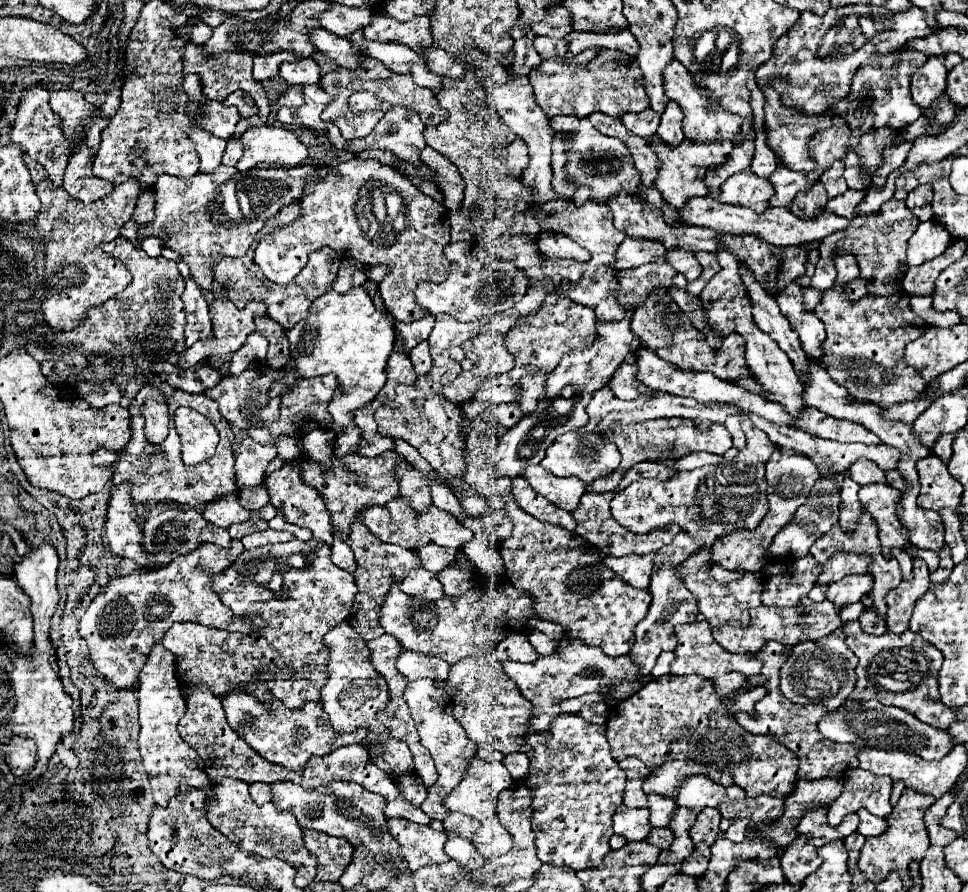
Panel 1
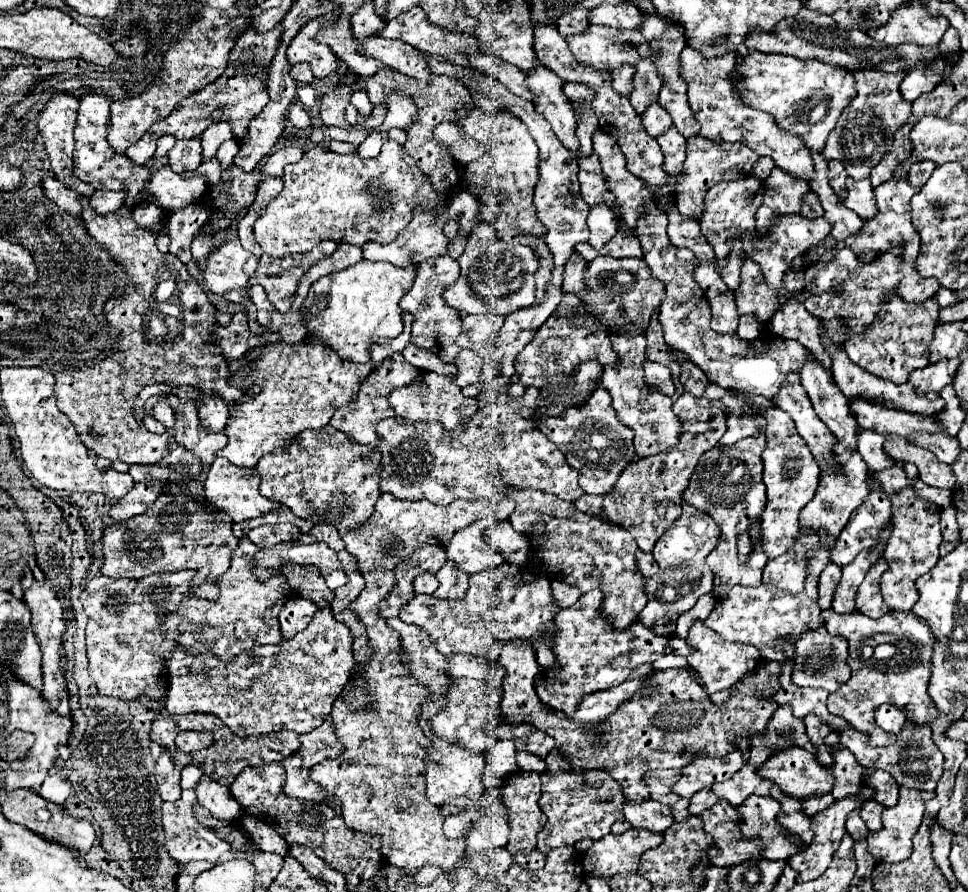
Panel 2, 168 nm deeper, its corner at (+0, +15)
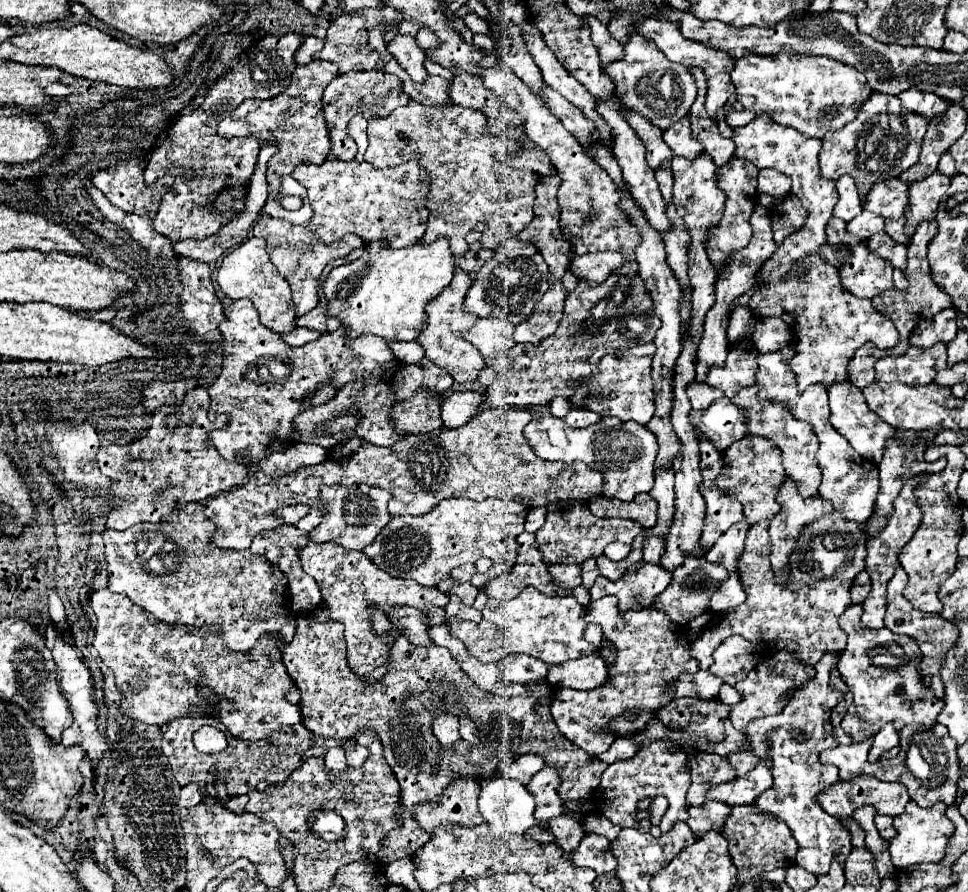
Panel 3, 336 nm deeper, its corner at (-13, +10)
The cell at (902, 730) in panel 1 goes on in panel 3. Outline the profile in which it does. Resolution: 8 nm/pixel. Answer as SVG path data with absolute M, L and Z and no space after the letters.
M888 722L888 724L880 730L880 734L878 734L878 736L874 736L872 754L868 756L868 758L870 758L870 762L874 762L874 760L878 758L878 754L882 754L882 752L886 752L886 750L890 750L890 748L898 746L898 742L900 742L900 734L898 734L898 730L894 728L894 724L890 724L890 722Z

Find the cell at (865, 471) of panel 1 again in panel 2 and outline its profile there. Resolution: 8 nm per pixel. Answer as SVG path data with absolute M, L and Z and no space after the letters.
M811 355L811 361L805 363L801 371L801 383L813 403L815 413L819 415L829 431L837 435L837 439L849 447L857 447L857 421L849 415L849 399L833 385L831 375L821 367L821 363Z

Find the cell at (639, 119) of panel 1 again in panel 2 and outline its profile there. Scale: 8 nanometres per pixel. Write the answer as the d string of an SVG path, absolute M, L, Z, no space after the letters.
M659 103L651 105L641 117L643 117L643 125L651 137L659 137L661 133L665 133L665 129L669 129L673 125L669 113Z

